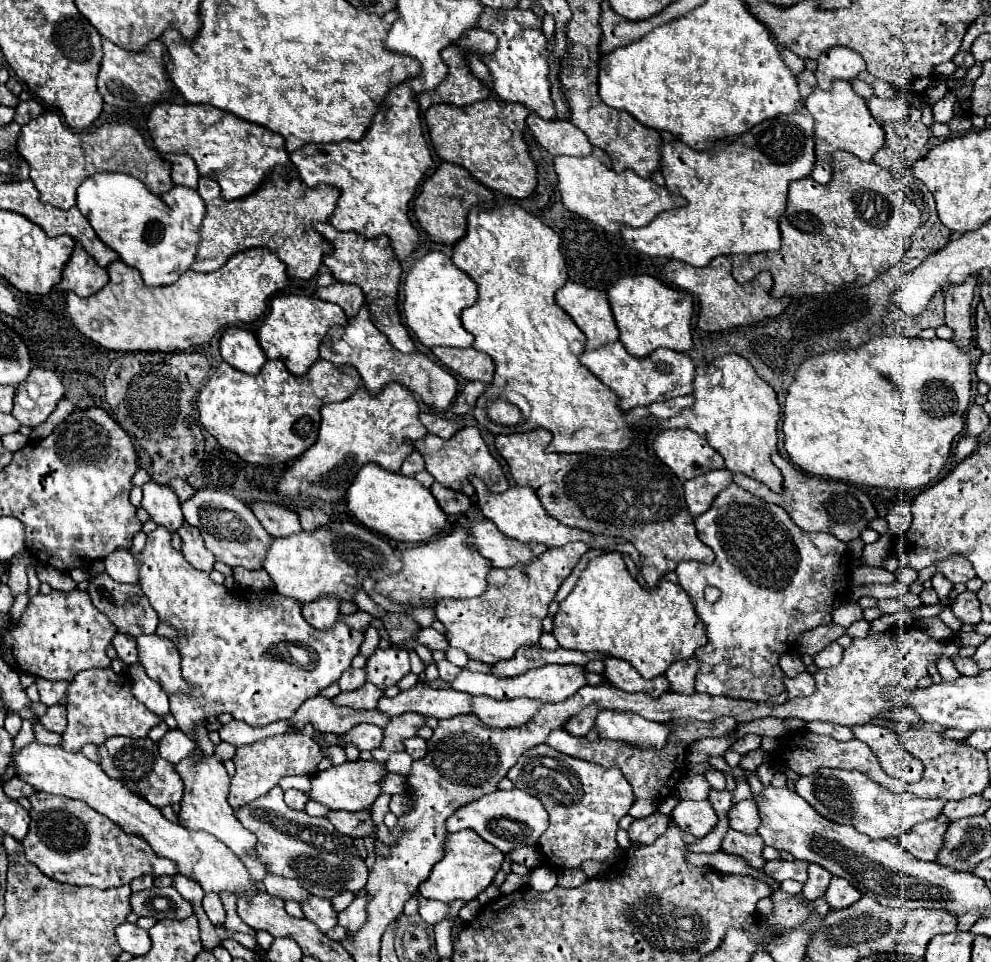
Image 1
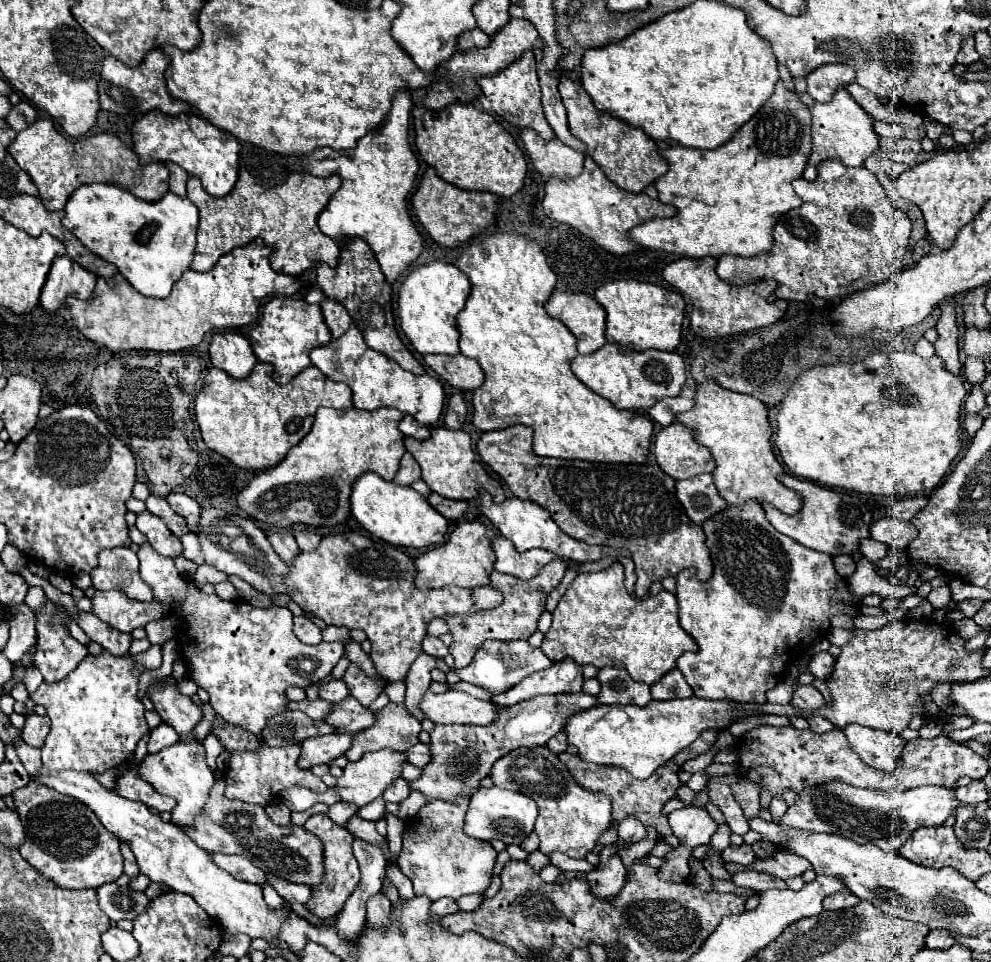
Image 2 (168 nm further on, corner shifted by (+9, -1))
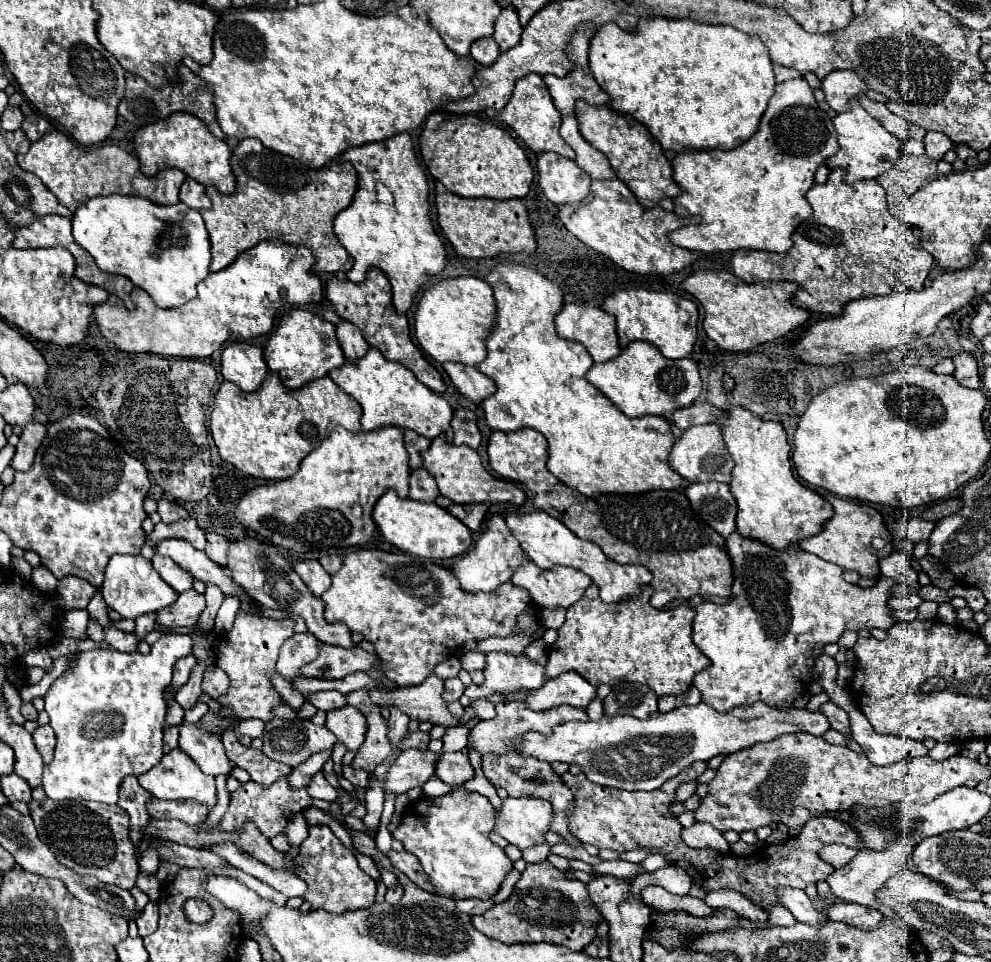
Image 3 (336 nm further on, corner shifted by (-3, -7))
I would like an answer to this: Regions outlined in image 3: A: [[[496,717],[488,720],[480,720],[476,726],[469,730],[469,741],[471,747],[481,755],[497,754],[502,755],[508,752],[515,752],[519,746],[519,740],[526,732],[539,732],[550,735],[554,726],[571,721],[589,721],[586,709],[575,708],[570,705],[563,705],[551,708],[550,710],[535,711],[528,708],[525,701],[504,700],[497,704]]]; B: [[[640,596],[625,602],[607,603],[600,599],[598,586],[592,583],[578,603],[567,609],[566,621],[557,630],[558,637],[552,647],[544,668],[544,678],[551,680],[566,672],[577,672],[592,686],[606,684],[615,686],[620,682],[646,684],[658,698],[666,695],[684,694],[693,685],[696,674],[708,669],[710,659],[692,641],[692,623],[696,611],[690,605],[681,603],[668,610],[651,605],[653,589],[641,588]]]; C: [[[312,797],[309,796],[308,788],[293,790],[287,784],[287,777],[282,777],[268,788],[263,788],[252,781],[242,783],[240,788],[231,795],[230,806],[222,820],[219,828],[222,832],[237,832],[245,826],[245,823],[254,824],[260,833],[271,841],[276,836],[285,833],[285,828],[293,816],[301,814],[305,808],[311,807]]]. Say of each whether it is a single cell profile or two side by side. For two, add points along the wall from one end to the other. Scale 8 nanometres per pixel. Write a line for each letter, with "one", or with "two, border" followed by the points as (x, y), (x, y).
A: one
B: one
C: one

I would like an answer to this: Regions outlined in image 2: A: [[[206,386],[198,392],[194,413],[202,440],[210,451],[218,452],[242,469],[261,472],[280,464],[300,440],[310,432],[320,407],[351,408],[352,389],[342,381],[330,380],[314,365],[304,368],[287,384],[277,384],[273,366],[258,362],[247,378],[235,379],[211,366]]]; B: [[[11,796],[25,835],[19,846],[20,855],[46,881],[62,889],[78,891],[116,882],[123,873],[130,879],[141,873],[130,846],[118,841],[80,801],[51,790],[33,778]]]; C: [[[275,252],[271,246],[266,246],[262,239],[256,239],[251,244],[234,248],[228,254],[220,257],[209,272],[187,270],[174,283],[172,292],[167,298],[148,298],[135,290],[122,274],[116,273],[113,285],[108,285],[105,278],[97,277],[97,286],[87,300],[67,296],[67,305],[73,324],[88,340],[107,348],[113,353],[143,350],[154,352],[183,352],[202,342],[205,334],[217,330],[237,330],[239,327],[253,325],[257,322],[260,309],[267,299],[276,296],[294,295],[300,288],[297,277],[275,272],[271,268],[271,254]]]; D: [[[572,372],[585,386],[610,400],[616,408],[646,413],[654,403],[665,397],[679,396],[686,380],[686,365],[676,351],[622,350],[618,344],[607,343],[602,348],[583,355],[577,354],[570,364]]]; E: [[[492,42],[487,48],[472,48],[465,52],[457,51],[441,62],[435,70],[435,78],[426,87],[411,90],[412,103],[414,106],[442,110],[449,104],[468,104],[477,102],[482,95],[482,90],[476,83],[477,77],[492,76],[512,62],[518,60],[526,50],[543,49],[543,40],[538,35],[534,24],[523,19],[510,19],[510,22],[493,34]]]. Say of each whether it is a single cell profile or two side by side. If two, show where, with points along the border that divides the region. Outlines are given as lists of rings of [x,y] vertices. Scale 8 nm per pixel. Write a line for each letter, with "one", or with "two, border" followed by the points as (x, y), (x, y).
A: one
B: two, border (120, 841), (119, 848), (123, 857), (123, 872)
C: one
D: one
E: one

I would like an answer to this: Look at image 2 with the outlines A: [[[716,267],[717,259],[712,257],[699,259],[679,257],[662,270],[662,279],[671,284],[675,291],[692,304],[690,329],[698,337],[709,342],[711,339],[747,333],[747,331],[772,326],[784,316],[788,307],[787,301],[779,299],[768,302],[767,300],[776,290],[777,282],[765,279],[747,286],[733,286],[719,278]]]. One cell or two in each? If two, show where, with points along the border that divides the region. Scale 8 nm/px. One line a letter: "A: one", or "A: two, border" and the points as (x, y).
A: one

